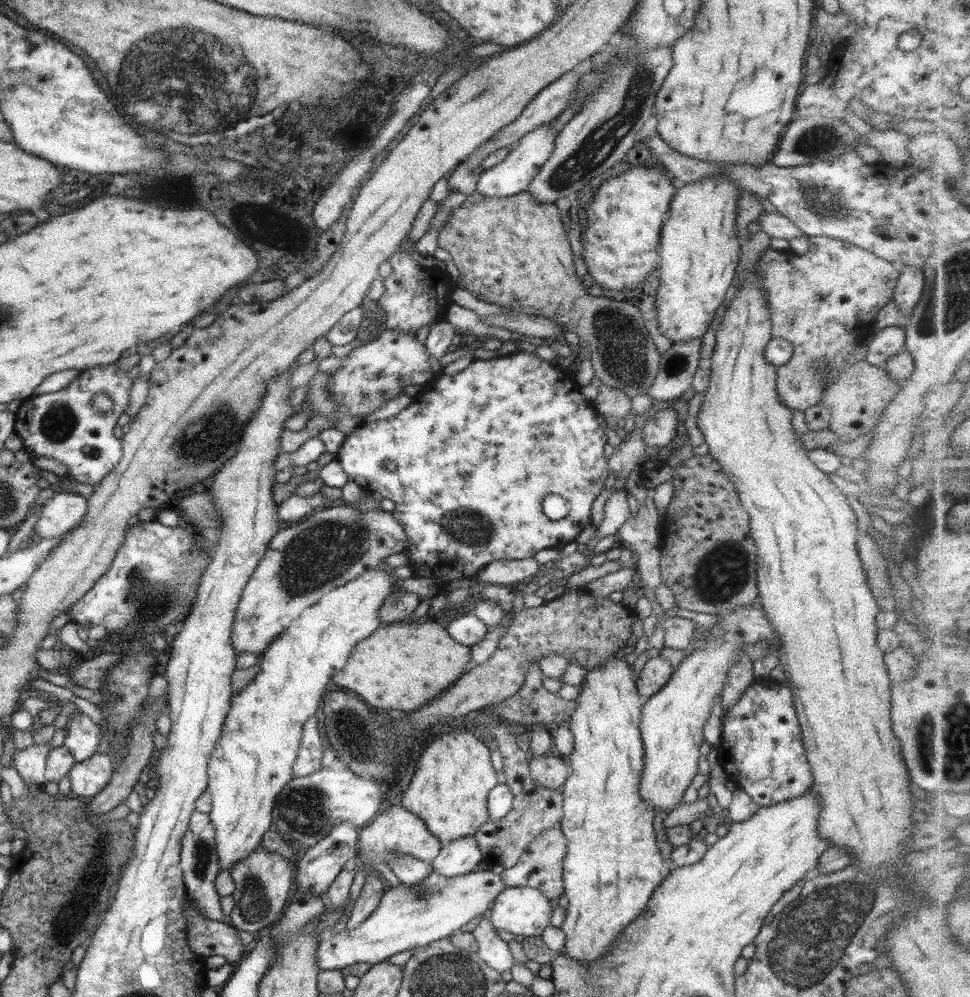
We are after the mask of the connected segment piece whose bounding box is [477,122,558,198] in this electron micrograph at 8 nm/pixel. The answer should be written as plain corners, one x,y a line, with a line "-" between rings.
549,122
549,124
543,124
542,126
536,128
536,130
529,132
527,136
514,144
512,152
510,152
510,154
500,164
484,170
477,184
477,191
480,194
483,194
486,198
506,198
507,196
520,194
521,192
526,191
530,181
538,174
540,167
544,166
547,158
550,158
551,150
554,146
554,139
558,134
552,133
552,131
549,130
549,125
551,123
553,122

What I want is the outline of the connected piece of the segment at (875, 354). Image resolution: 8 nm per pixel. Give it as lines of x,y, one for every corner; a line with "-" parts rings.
900,327
874,330
866,345
866,362
882,368
886,361
905,350
905,330

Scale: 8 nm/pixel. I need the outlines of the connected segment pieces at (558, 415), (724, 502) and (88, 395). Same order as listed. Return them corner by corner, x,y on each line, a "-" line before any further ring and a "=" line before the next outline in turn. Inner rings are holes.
513,352
508,355
494,357
490,360
473,360
466,369
454,376
442,372
440,377
434,377
430,383
423,386
422,392
412,398
410,405
406,409
402,410
398,415
392,416
392,418
388,418
387,420
372,421
369,422
368,425
364,425
364,423
358,425
358,427
356,427
356,429
354,429
354,431
345,438
339,451
339,455
336,455
335,460
338,460
338,462
343,466
343,471
347,474
348,480
356,482
358,486
361,486
362,489
370,493
380,492
384,498
388,498
388,500
392,500
392,502
394,502
395,508
391,513
398,519
398,522
401,522
405,526
407,539
403,553
408,557
408,565
411,566
411,569
415,572
416,577
428,578
428,580
435,582
435,584
437,584
438,592
442,590
449,590
451,587
456,585
462,585
468,578
472,579
473,576
477,576
479,572
482,572
482,570
484,570
488,564
494,562
494,560
524,560
526,558
534,557
537,552
544,549
562,550
566,547
566,545
570,544
570,542
583,539
585,537
584,528
593,526
591,521
592,504
594,504
594,500
596,500
596,497
600,494
600,492
605,489
603,482
608,477
609,471
607,460
604,457
604,446
606,446
607,437
606,432
600,427
598,421
596,421
599,414
596,412
594,404
585,399
584,395
580,392
580,389
581,386
576,382
574,372
571,369
560,370
560,368
555,367
553,363
541,359
535,353
-
387,460
392,460
392,462
396,464
397,469
395,471
389,471
382,466
382,463
-
548,494
560,494
560,496
569,500
571,509
566,518
563,518
562,520
550,520
548,516
542,512
542,500
544,500
=
709,454
704,456
694,455
683,461
680,466
673,470
672,478
668,484
673,488
673,494
660,528
659,552
661,554
660,566
663,584
672,590
675,596
675,602
680,608
692,610
692,612
705,612
706,614
725,614
737,606
751,605
759,598
757,585
757,549
755,540
750,534
749,516
746,509
741,505
739,496
736,493
735,486
729,481
729,478
723,473
721,466
=
115,364
94,366
80,374
67,387
53,394
42,394
22,402
16,433
22,441
22,448
28,454
54,458
68,468
66,477
82,484
96,487
102,479
122,460
121,439
114,436
114,426
130,403
130,389
133,382
129,372
119,370
-
104,393
114,406
110,412
98,412
94,408
94,397

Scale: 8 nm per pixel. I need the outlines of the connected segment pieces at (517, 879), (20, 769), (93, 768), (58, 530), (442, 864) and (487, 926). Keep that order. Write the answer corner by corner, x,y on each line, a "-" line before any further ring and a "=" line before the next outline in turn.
561,824
541,831
530,844
527,844
527,849
520,855
517,864
503,870
501,878
504,886
534,888
550,900
559,898
564,895
563,858
566,851
567,840
561,831
=
34,743
33,746
14,753
13,767
25,784
43,785
46,780
46,761
50,755
50,743
=
97,753
88,761
77,763
68,775
72,783
71,795
98,795
110,783
116,765
108,753
=
58,489
42,507
40,519
36,522
34,530
42,540
46,540
66,535
78,526
88,510
88,501
78,493
=
475,836
452,840
441,847
438,856
431,861
432,872
446,878
454,878
473,872
484,860
=
487,918
480,921
471,933
479,946
475,951
492,970
501,974
511,970
515,962
508,943
494,932
493,925

